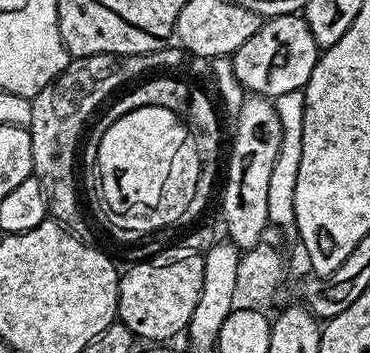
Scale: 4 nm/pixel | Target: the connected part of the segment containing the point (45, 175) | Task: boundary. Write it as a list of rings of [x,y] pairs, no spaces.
[[[101,52],[95,56],[79,56],[71,59],[66,69],[30,100],[32,122],[29,129],[32,138],[33,179],[38,180],[40,190],[44,190],[49,219],[61,224],[71,236],[75,236],[85,244],[90,244],[92,238],[90,228],[82,217],[82,204],[78,201],[78,184],[80,188],[80,180],[76,175],[76,165],[80,160],[78,139],[84,136],[95,113],[119,89],[143,75],[141,72],[145,70],[146,62],[148,62],[146,56],[111,56],[108,52]]]

